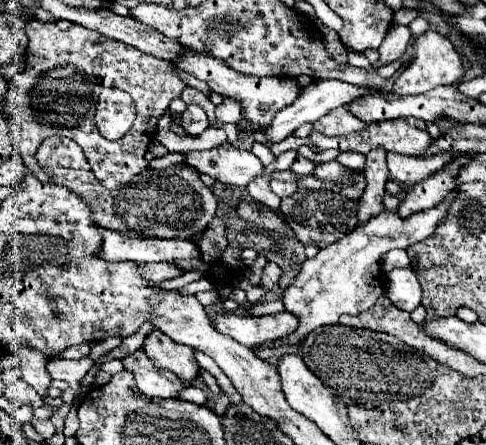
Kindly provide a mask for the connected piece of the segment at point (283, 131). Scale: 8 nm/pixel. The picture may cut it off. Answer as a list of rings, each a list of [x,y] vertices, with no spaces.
[[[315,80],[311,82],[303,92],[301,96],[287,108],[283,108],[269,124],[269,128],[265,130],[267,138],[271,138],[273,142],[281,142],[285,140],[293,130],[297,130],[303,122],[317,122],[321,116],[325,116],[327,112],[339,108],[339,106],[345,106],[347,102],[353,102],[365,94],[371,94],[375,92],[371,86],[355,86],[355,84],[347,84],[347,82],[341,82],[341,80]]]

